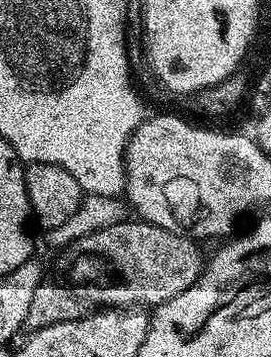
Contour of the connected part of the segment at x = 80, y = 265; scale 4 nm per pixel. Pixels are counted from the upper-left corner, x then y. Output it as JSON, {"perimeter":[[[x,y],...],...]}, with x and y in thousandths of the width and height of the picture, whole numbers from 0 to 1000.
{"perimeter":[[[454,613],[443,625],[362,641],[269,675],[240,700],[244,776],[255,807],[277,824],[321,832],[336,857],[399,866],[487,866],[498,860],[579,860],[620,838],[649,838],[664,815],[694,815],[738,782],[753,751],[753,717],[727,672],[672,653],[638,653],[605,636],[576,636],[520,613]]]}

